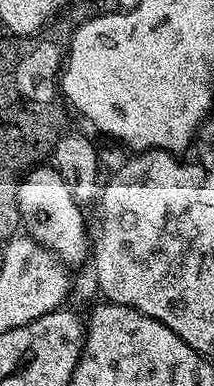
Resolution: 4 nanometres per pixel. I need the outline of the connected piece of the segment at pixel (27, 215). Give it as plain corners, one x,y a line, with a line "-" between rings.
52,166
35,167
27,172
18,183
18,213
22,215
21,227
41,248
46,249
47,252
53,252
67,266
78,264
85,256
86,259
88,256
88,248
86,252
86,220
82,217
82,212
84,212
83,205
74,199
64,178
60,178
60,174

